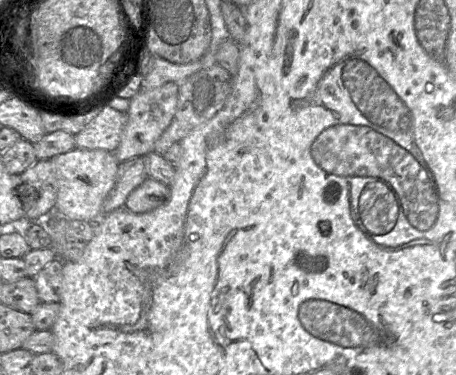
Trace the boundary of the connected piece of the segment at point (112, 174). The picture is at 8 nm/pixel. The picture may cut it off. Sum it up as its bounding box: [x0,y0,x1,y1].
[50,149,119,220]

